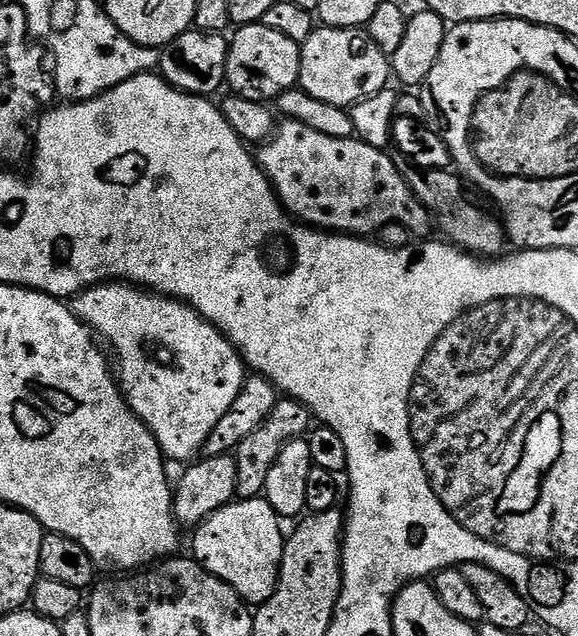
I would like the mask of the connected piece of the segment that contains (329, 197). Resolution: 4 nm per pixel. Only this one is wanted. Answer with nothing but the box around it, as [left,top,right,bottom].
[258,119,434,238]

